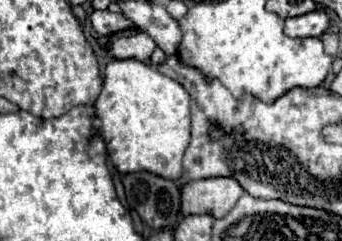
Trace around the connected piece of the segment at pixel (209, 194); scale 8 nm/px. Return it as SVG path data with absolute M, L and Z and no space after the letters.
M205 178L195 180L181 188L181 212L187 214L211 214L223 218L235 202L245 194L243 186L235 178Z

